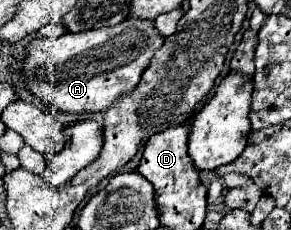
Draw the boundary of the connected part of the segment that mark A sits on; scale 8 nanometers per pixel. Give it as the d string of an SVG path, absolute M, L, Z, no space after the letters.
M125 18L107 28L91 28L77 34L67 32L59 38L33 38L27 46L23 74L27 78L27 88L53 110L105 112L117 98L133 92L161 46L163 36L153 26L153 20Z

